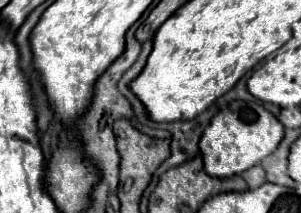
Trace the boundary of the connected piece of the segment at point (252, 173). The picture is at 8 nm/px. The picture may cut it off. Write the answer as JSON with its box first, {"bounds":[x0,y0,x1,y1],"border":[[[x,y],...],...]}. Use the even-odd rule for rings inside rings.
{"bounds":[242,164,266,188],"border":[[[260,164],[248,168],[246,172],[242,172],[242,178],[246,180],[246,184],[248,184],[250,188],[258,188],[258,184],[266,182],[266,174],[264,174],[264,168],[262,168]]]}

